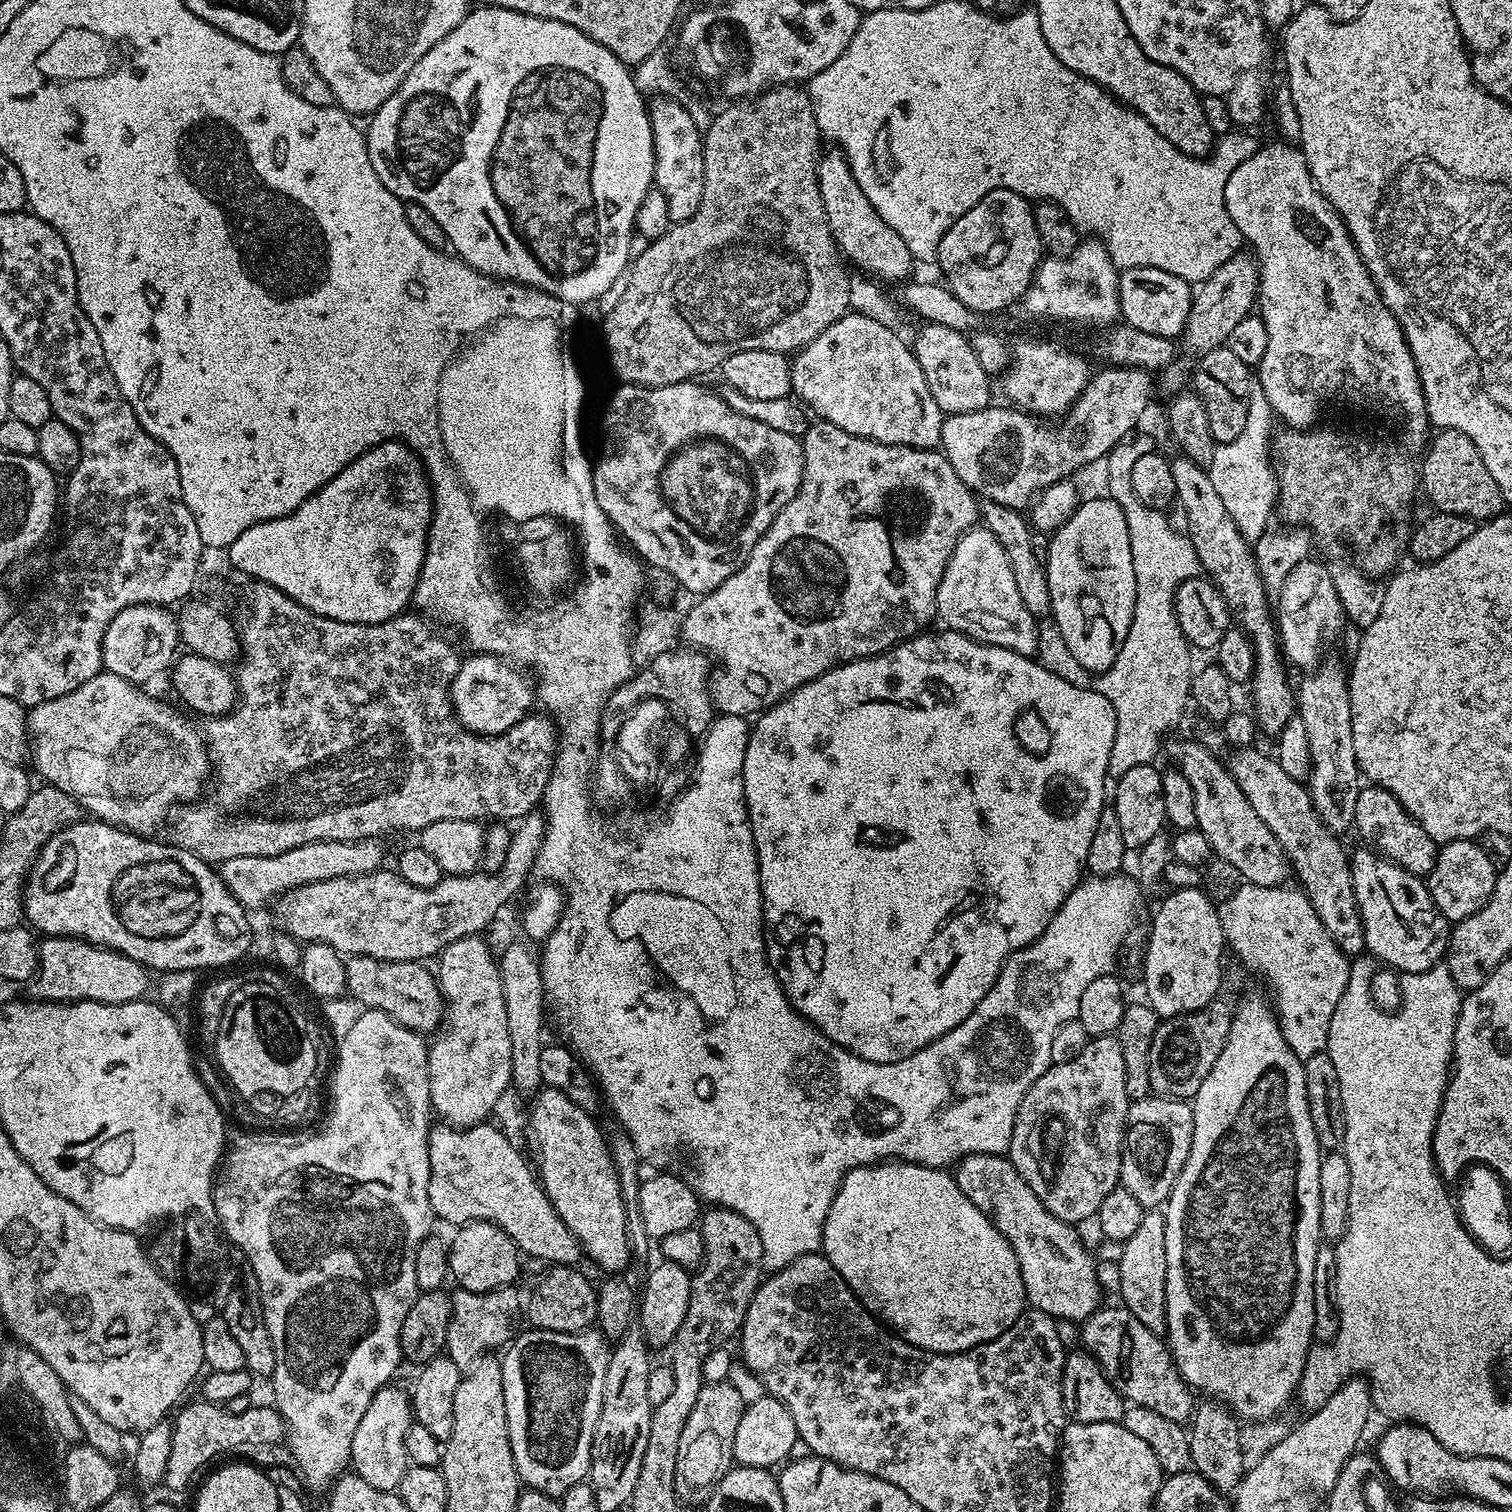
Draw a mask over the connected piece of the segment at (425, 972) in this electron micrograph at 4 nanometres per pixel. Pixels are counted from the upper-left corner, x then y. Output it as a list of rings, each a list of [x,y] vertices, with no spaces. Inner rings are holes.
[[[354,956],[346,964],[347,995],[353,996],[358,1003],[364,1004],[365,1009],[374,1012],[384,1012],[394,1018],[403,1028],[421,1034],[432,1034],[441,1027],[442,1017],[445,1015],[444,995],[440,993],[437,977],[425,965],[417,961],[382,961],[378,958]]]

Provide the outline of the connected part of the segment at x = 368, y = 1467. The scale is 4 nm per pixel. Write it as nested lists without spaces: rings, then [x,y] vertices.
[[[392,1387],[378,1389],[366,1414],[362,1414],[362,1422],[358,1422],[358,1430],[354,1430],[350,1461],[355,1475],[383,1492],[396,1492],[402,1482],[402,1474],[410,1466],[406,1454],[406,1432],[414,1423],[409,1393]]]

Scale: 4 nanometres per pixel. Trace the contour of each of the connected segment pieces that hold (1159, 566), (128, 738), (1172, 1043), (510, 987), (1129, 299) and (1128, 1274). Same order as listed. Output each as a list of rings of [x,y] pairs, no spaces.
[[[1134,432],[1128,438],[1120,441],[1111,449],[1105,457],[1104,480],[1108,483],[1107,495],[1122,506],[1126,514],[1126,526],[1129,530],[1130,554],[1134,558],[1134,582],[1136,583],[1136,601],[1134,602],[1134,614],[1130,622],[1130,630],[1126,634],[1126,642],[1118,650],[1118,658],[1114,658],[1114,666],[1110,666],[1105,672],[1095,677],[1094,687],[1098,694],[1102,694],[1114,706],[1116,715],[1116,733],[1114,734],[1114,746],[1108,763],[1108,775],[1118,778],[1126,774],[1134,766],[1151,764],[1157,758],[1156,751],[1161,751],[1160,735],[1171,724],[1176,724],[1184,716],[1184,707],[1190,704],[1190,685],[1194,671],[1194,663],[1188,657],[1190,645],[1182,630],[1178,626],[1176,612],[1172,609],[1172,603],[1176,597],[1176,586],[1181,580],[1189,580],[1191,576],[1201,575],[1200,559],[1190,542],[1180,544],[1180,536],[1176,532],[1160,532],[1161,513],[1155,508],[1146,506],[1134,493],[1130,484],[1131,471],[1142,455],[1155,451],[1156,440],[1146,432]]]
[[[100,671],[94,678],[82,682],[78,690],[70,694],[62,694],[62,698],[54,698],[50,702],[42,702],[35,705],[27,713],[28,730],[30,733],[30,760],[36,763],[35,775],[41,776],[45,785],[51,786],[60,792],[69,792],[76,797],[77,804],[85,813],[91,814],[95,819],[103,820],[105,824],[115,824],[129,832],[137,834],[152,834],[160,823],[167,821],[173,815],[177,806],[190,804],[194,800],[201,799],[206,785],[210,780],[210,753],[206,747],[203,731],[196,728],[183,716],[185,713],[179,707],[171,708],[168,704],[163,704],[160,700],[155,700],[150,693],[144,692],[141,685],[131,684],[126,678],[118,678],[118,674]]]
[[[1217,998],[1200,1010],[1161,1019],[1154,1042],[1150,1042],[1150,1086],[1155,1095],[1177,1100],[1195,1097],[1198,1086],[1206,1082],[1206,1074],[1214,1070],[1222,1046],[1226,1046],[1233,1011],[1231,1003]]]
[[[516,940],[504,953],[499,953],[502,990],[506,998],[506,1022],[510,1026],[510,1050],[512,1051],[512,1083],[515,1088],[536,1090],[542,1084],[542,1066],[538,1058],[542,1054],[544,1037],[544,1016],[546,1020],[546,997],[544,979],[540,973],[541,953],[528,940]]]
[[[1126,268],[1120,272],[1120,316],[1123,323],[1134,326],[1138,330],[1146,330],[1146,334],[1179,337],[1186,324],[1192,305],[1193,285],[1187,280],[1178,278],[1166,270],[1157,268]]]
[[[1150,1208],[1145,1211],[1142,1222],[1140,1222],[1138,1227],[1134,1229],[1134,1234],[1130,1234],[1130,1238],[1126,1238],[1122,1242],[1122,1258],[1118,1261],[1118,1263],[1121,1270],[1121,1282],[1118,1296],[1119,1299],[1124,1299],[1121,1300],[1123,1307],[1128,1308],[1130,1310],[1130,1314],[1134,1314],[1134,1318],[1138,1318],[1138,1322],[1142,1322],[1142,1326],[1146,1326],[1151,1332],[1155,1332],[1157,1334],[1163,1333],[1166,1328],[1166,1218],[1160,1208]]]

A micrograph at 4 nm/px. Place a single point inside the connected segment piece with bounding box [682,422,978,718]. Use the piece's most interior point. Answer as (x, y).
(850, 567)

